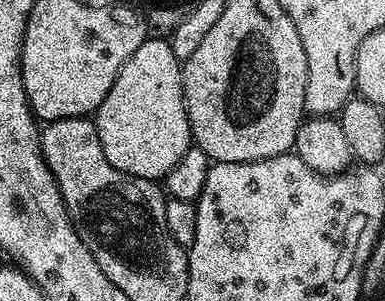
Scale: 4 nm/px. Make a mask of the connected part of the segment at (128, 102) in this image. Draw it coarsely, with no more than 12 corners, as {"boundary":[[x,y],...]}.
{"boundary":[[145,38],[94,112],[114,169],[163,180],[193,146],[182,61]]}

